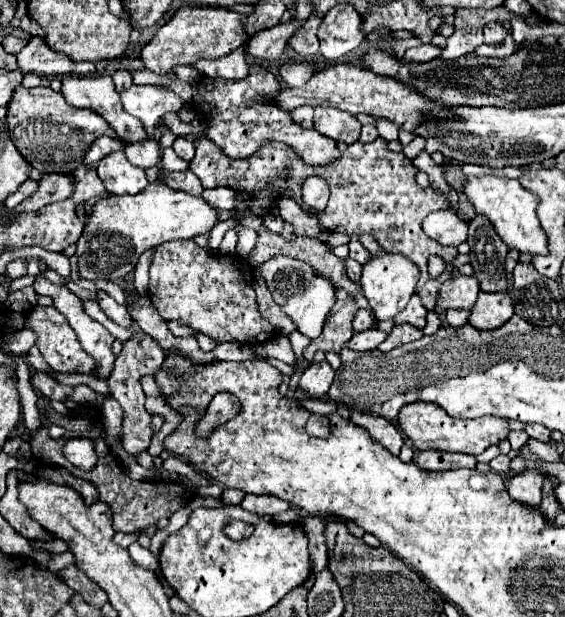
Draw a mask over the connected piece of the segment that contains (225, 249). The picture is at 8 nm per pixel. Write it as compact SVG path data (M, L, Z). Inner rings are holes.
M229 229L225 233L225 237L222 240L218 252L222 255L235 255L237 241L238 235L236 231L234 229Z

